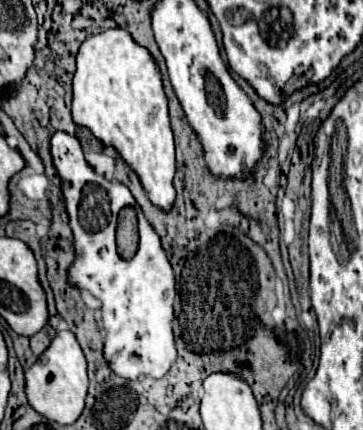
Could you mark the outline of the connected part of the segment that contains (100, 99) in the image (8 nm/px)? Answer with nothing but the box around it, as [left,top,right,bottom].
[72,29,176,213]

